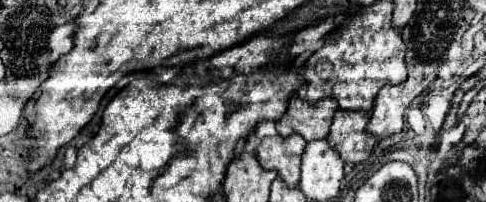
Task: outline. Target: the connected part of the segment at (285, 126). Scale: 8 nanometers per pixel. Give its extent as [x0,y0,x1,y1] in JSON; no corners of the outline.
[277,94,337,142]

